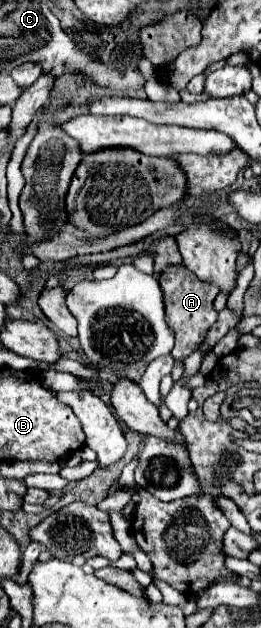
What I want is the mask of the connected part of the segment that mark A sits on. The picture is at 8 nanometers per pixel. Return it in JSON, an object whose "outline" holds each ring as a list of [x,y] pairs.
{"outline":[[[185,265],[165,267],[159,275],[159,285],[165,301],[165,319],[175,335],[175,347],[171,355],[173,359],[183,361],[193,353],[193,349],[197,349],[205,331],[217,321],[217,311],[213,309],[213,301],[219,289],[215,285],[205,285],[205,281],[195,277],[195,273],[191,273]]]}

